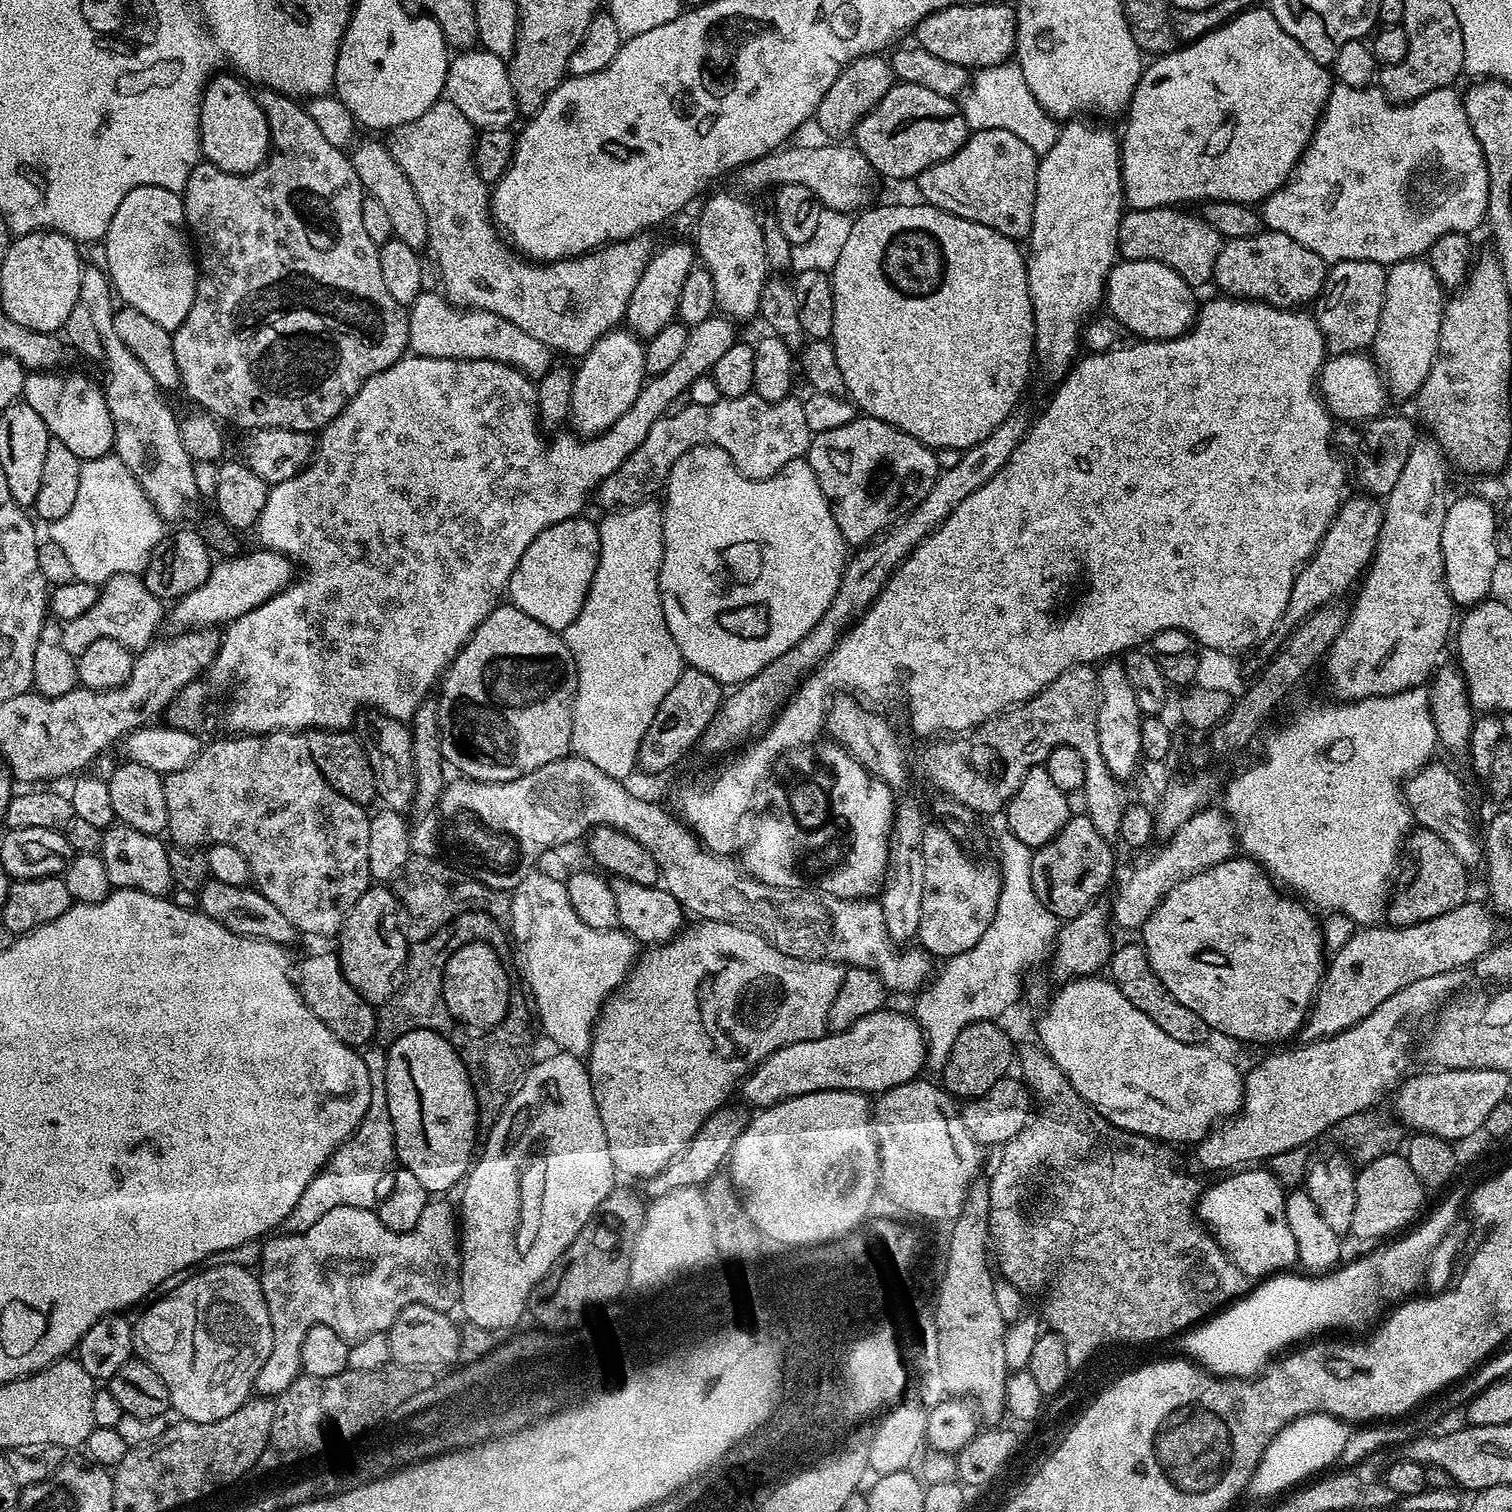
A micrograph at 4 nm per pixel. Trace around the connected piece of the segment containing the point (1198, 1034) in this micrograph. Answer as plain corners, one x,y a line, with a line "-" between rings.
1143,943
1124,944
1119,948
1120,945
1110,956
1110,979
1118,986
1118,990
1122,990
1122,994
1126,994
1126,998
1130,998
1130,1002
1138,1006
1138,1010
1142,1010
1142,1014
1146,1014
1146,1018
1150,1018
1150,1022
1158,1026
1158,1030
1166,1030
1170,1038
1178,1038
1178,1042
1187,1044
1204,1044
1207,1036
1210,1036
1208,1024
1202,1022
1202,1018
1198,1018
1194,1010
1182,1006
1182,1002
1178,1002
1178,998
1174,998
1174,994
1170,994
1166,986
1162,986
1158,974
1154,974
1150,966

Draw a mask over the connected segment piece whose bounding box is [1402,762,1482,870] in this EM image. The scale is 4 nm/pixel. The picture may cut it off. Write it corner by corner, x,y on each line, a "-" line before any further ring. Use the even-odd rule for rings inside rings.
1429,762
1407,777
1402,788
1402,799
1407,811
1412,813
1413,821
1419,827
1429,828
1434,834
1438,834
1438,838
1442,838
1442,842
1446,842
1446,846
1454,850
1465,869
1472,870
1482,860
1481,837
1472,829
1472,816
1464,802
1464,790
1459,778
1446,765
1436,763

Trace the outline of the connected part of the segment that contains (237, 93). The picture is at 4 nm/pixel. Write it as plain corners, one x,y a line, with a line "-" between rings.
213,75
209,79
208,85
204,88
204,98
200,101
200,150
207,163
218,166
224,172
244,176
246,173
262,167
267,160
268,150
272,146
270,130
266,122
266,114
262,110
262,106
258,106
253,89
235,75
232,75
233,77
220,75

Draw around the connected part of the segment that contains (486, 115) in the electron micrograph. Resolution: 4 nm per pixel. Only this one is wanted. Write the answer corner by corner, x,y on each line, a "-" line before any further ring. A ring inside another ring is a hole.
464,50
449,59
444,83
446,98
470,118
473,128
508,128
518,117
508,69
509,65
501,57
483,50

